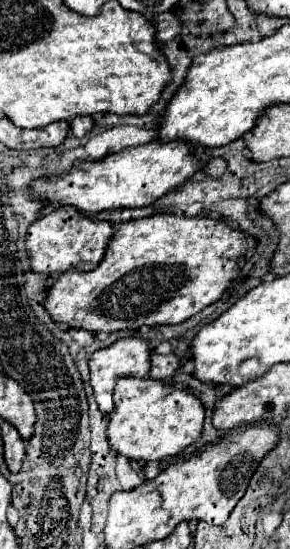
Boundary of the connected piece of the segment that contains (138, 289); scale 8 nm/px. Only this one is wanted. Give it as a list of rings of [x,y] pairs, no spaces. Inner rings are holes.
[[[156,213],[138,221],[126,221],[116,225],[100,265],[88,273],[78,273],[74,269],[62,273],[48,289],[44,307],[52,321],[64,323],[72,329],[90,331],[94,335],[114,333],[120,329],[140,329],[142,325],[178,325],[220,299],[238,275],[240,267],[254,253],[254,247],[256,243],[252,237],[246,237],[242,231],[236,231],[224,221],[212,217]]]

